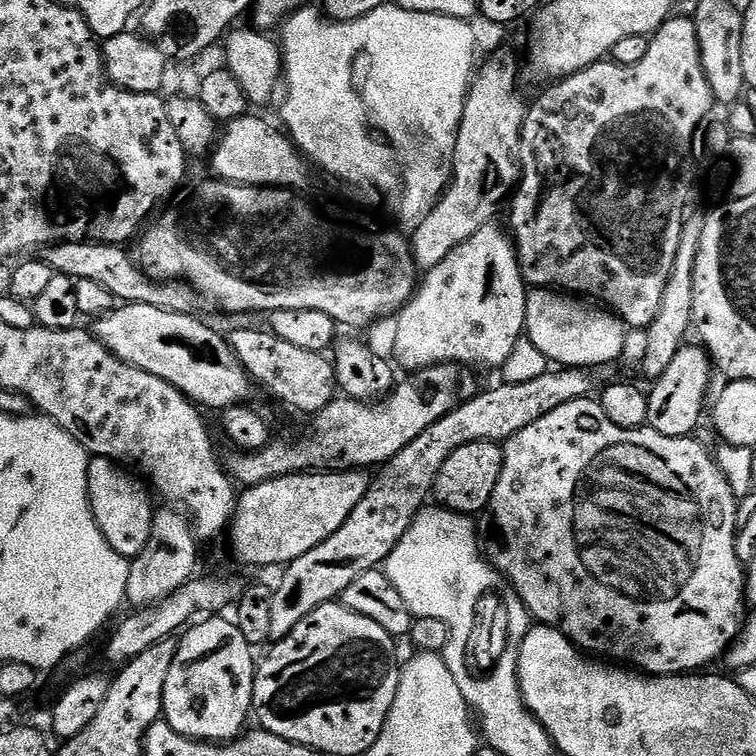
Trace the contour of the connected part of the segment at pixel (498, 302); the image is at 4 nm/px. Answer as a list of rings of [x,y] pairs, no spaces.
[[[489,222],[462,242],[438,266],[427,269],[413,297],[400,309],[392,348],[404,370],[431,364],[485,364],[499,369],[525,335],[529,289],[516,261],[509,233]]]

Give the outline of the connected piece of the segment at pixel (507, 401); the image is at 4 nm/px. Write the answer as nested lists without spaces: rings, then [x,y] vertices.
[[[564,366],[538,374],[538,378],[530,378],[530,382],[497,383],[497,388],[489,392],[482,390],[465,404],[450,410],[450,414],[438,418],[434,426],[422,430],[410,446],[400,450],[377,471],[379,474],[371,479],[362,502],[354,506],[343,526],[330,534],[326,542],[314,546],[314,550],[306,550],[302,558],[283,569],[284,577],[274,584],[270,598],[269,641],[286,638],[306,614],[323,604],[339,601],[354,578],[379,569],[387,561],[394,546],[429,503],[438,470],[442,470],[442,462],[446,462],[454,450],[483,440],[507,442],[514,434],[526,430],[530,422],[546,418],[550,410],[558,410],[558,406],[566,406],[566,402],[585,399],[592,388],[592,376],[588,372],[591,371],[584,366]]]

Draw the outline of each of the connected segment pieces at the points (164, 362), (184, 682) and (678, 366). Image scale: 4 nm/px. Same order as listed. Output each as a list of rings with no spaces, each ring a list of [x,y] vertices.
[[[124,302],[113,307],[112,311],[103,313],[95,321],[97,324],[96,328],[94,327],[94,335],[102,342],[102,346],[109,348],[122,362],[162,378],[170,386],[177,388],[183,396],[205,409],[208,407],[223,410],[245,403],[249,399],[248,391],[253,391],[254,388],[252,381],[248,379],[248,373],[236,360],[227,339],[223,335],[219,336],[210,325],[195,320],[196,318],[186,312],[167,312],[158,310],[158,306]]]
[[[224,618],[201,619],[196,622],[201,624],[193,623],[179,637],[170,674],[166,674],[163,719],[178,730],[178,734],[189,736],[191,740],[235,740],[245,731],[244,723],[248,716],[250,720],[252,712],[252,691],[258,667],[257,661],[252,661],[253,645],[242,638],[242,630],[238,630],[235,622],[220,619]]]
[[[685,343],[674,354],[666,372],[658,377],[648,392],[648,423],[658,434],[667,436],[692,436],[700,424],[700,415],[704,412],[704,399],[708,396],[708,383],[714,377],[714,368],[710,357],[703,347],[695,343]]]

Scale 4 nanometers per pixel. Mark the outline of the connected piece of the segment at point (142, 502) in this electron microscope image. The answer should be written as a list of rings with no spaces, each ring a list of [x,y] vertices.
[[[101,456],[89,459],[88,501],[98,530],[102,530],[106,542],[110,542],[114,551],[129,558],[138,555],[150,540],[154,503],[152,504],[147,491],[149,489],[131,471],[125,470],[115,460]]]

